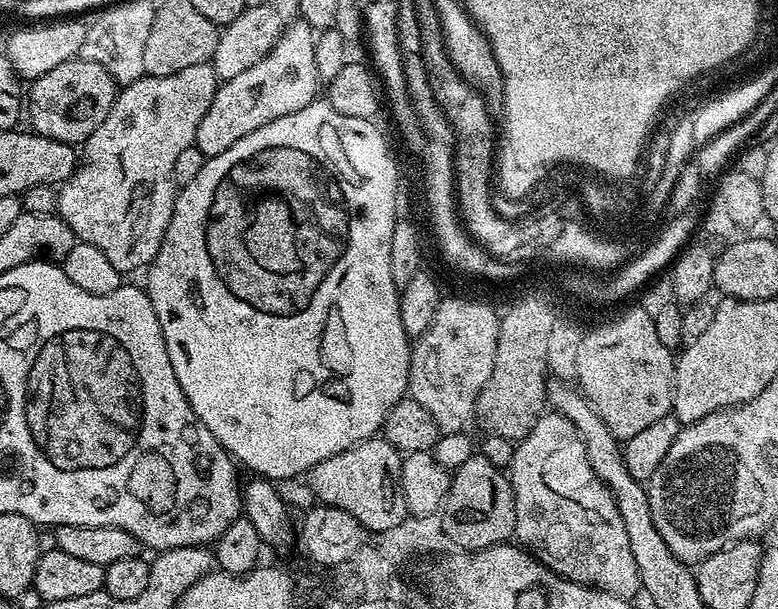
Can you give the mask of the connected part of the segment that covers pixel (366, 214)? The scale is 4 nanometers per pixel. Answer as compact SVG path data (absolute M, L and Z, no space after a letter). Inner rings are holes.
M317 98L310 102L310 106L302 106L302 110L294 110L294 114L286 114L282 118L274 118L274 122L266 122L266 126L258 126L254 134L246 134L246 138L238 138L230 150L222 150L222 154L205 159L202 170L194 177L194 182L183 185L175 193L172 202L170 222L166 226L166 234L162 238L162 246L158 254L152 259L146 269L148 284L146 291L150 298L150 306L154 306L154 314L158 314L158 326L162 326L162 338L166 342L166 354L170 354L170 366L174 366L174 374L198 418L214 434L214 438L228 451L233 460L249 468L249 473L273 482L288 480L291 476L303 477L318 462L326 462L326 458L334 458L334 454L342 454L342 450L350 450L363 440L371 440L383 429L384 420L390 410L399 400L405 399L408 391L408 375L412 365L412 344L402 326L400 313L400 293L394 286L394 278L390 274L390 238L398 219L396 213L396 160L388 149L388 140L375 128L372 120L362 118L346 118L346 114L338 114L334 106L328 104L327 99Z

